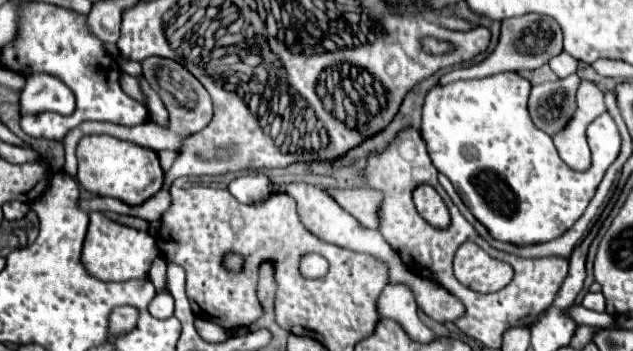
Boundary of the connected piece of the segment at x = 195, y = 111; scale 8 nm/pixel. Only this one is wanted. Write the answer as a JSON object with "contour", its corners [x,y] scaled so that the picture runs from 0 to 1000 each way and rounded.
{"contour":[[[237,162],[224,174],[224,197],[227,197],[227,225],[234,231],[234,242],[250,265],[250,276],[256,282],[256,293],[265,311],[265,356],[250,356],[250,350],[234,350],[234,356],[221,356],[221,362],[193,362],[193,356],[180,356],[180,350],[158,350],[158,345],[142,345],[142,350],[130,350],[123,356],[117,373],[111,373],[101,390],[101,425],[104,425],[104,470],[101,487],[107,499],[120,499],[120,413],[133,385],[142,379],[171,379],[177,390],[186,396],[199,396],[199,402],[212,402],[218,413],[237,419],[243,430],[256,430],[256,425],[281,425],[284,407],[291,407],[300,385],[313,379],[316,368],[322,368],[332,339],[335,339],[335,288],[332,271],[325,265],[325,254],[319,248],[319,236],[297,208],[284,179],[272,174],[272,168],[259,168],[259,162]]]}

